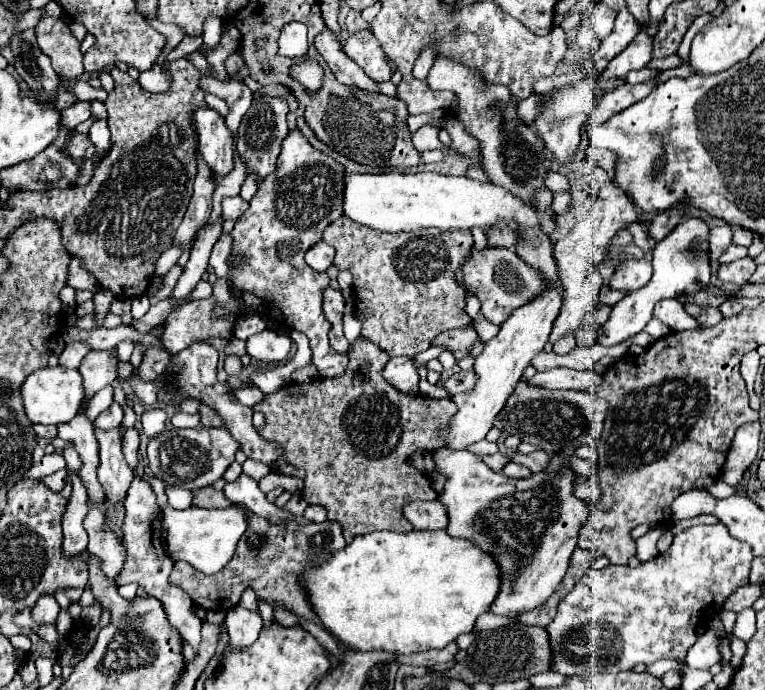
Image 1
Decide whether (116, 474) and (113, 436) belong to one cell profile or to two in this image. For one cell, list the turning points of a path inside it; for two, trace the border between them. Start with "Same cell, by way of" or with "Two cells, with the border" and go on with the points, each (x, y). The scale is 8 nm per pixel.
Same cell, by way of (117, 455)

